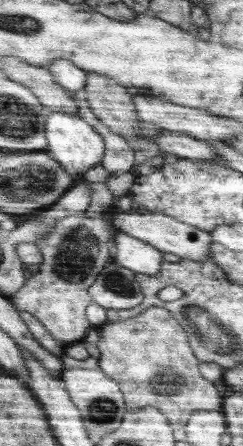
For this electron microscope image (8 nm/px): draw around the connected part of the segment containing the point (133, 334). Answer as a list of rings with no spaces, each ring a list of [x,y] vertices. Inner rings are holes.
[[[155,306],[123,322],[106,322],[99,334],[98,366],[115,382],[123,382],[127,410],[152,406],[163,410],[171,422],[185,424],[195,410],[222,406],[222,395],[213,382],[199,374],[200,362],[190,347],[189,336],[169,310]]]

